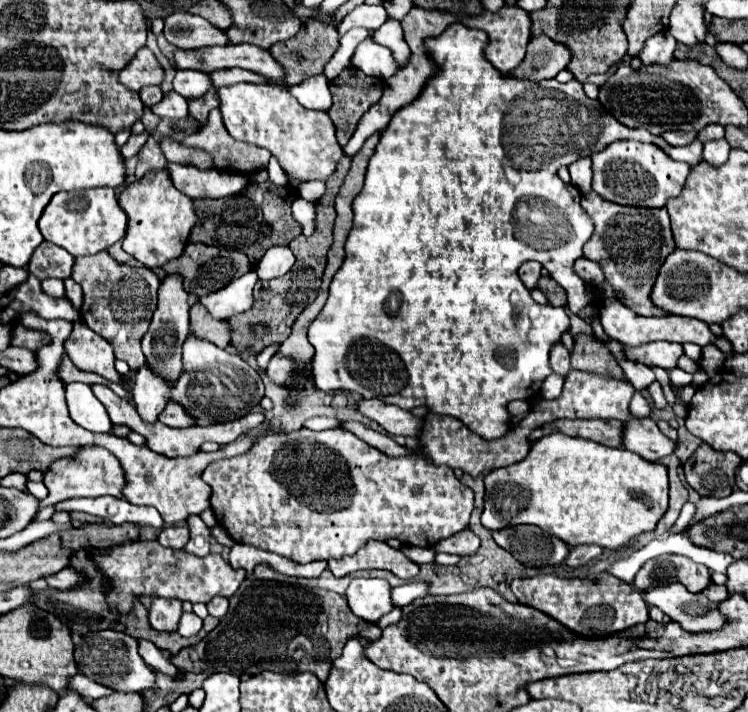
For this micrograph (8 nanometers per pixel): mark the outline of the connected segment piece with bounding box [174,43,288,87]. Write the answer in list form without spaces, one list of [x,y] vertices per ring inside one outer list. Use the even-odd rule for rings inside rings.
[[[226,45],[226,47],[206,47],[198,51],[182,51],[178,49],[174,55],[178,69],[202,69],[206,73],[212,73],[216,69],[228,69],[228,67],[242,67],[252,73],[258,73],[270,81],[276,81],[278,85],[288,87],[284,67],[258,45]]]

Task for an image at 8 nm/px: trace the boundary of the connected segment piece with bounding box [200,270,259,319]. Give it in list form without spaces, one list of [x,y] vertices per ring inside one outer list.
[[[251,270],[242,277],[230,282],[216,291],[208,293],[200,299],[200,303],[216,317],[216,319],[230,319],[238,313],[244,313],[252,307],[254,302],[253,288],[258,282],[258,276]]]

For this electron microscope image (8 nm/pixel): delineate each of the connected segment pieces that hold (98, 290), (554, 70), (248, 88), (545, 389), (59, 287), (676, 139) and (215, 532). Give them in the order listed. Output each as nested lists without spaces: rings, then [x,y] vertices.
[[[102,251],[96,255],[78,257],[74,261],[72,279],[84,289],[84,305],[80,307],[84,323],[114,347],[114,357],[126,361],[130,371],[144,365],[146,359],[140,349],[140,339],[148,331],[148,321],[156,309],[156,291],[160,285],[158,275],[148,267],[118,263],[108,251]]]
[[[532,37],[528,43],[526,59],[504,77],[530,79],[530,81],[554,79],[562,69],[566,69],[568,57],[570,53],[568,49],[564,49],[564,45],[548,41],[548,37]]]
[[[240,83],[218,89],[218,95],[220,113],[228,133],[234,139],[268,149],[280,161],[280,167],[294,177],[294,187],[310,179],[326,181],[334,173],[336,163],[342,157],[342,147],[336,141],[334,123],[328,113],[304,109],[290,91],[274,85]]]
[[[552,373],[550,377],[546,377],[546,381],[542,385],[542,397],[556,399],[562,393],[562,385],[564,385],[564,377]]]
[[[46,279],[46,281],[42,281],[42,289],[50,297],[64,297],[64,285],[62,285],[60,279]]]
[[[666,131],[666,133],[662,133],[662,137],[670,145],[688,145],[690,141],[696,139],[696,131]]]
[[[217,524],[213,529],[211,529],[211,536],[221,545],[226,546],[231,545],[231,548],[235,541],[230,537],[228,532],[219,524]]]

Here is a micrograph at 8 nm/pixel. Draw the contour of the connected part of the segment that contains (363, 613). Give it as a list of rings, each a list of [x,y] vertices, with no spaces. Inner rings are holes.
[[[352,579],[346,591],[352,613],[368,623],[378,621],[392,611],[390,585],[384,579]]]

